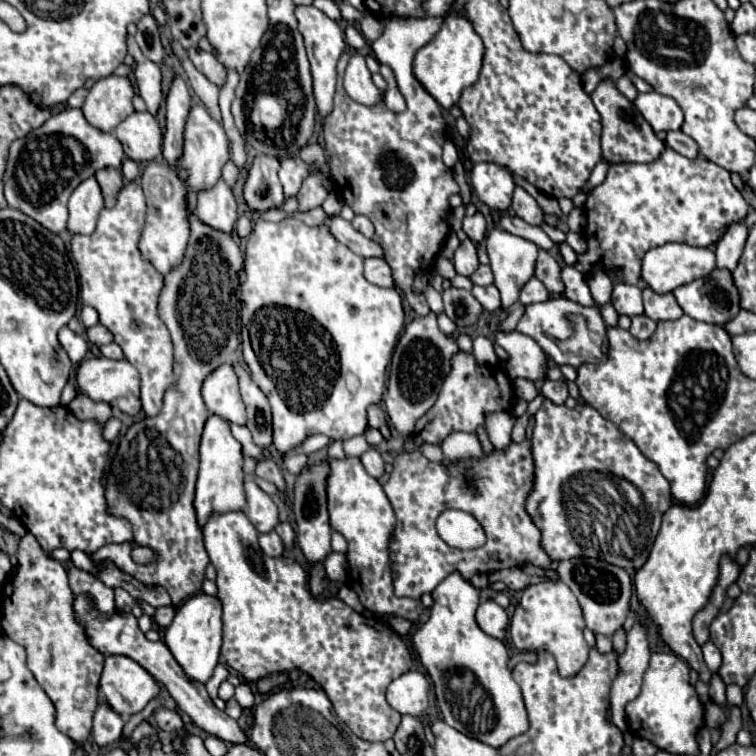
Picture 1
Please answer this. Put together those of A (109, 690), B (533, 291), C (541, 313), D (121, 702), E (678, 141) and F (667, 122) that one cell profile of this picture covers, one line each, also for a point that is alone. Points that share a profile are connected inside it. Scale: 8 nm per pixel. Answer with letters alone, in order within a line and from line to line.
A D
B
C
E
F

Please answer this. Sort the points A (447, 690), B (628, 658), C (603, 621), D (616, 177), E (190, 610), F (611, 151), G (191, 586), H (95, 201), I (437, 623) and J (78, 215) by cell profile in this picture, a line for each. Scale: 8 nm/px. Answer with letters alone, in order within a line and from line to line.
A I
B
C
D
E
F
G
H J

